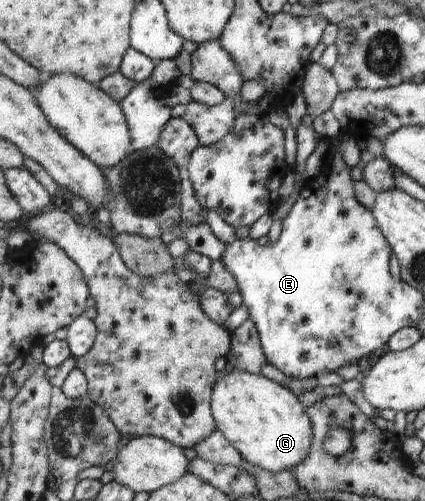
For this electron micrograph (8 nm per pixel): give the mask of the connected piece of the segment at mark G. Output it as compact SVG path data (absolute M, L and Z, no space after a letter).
M227 369L228 374L220 376L215 393L212 394L212 411L220 431L242 453L243 459L269 472L293 471L308 459L314 443L314 423L307 411L302 409L296 395L280 384L262 377L262 374Z

